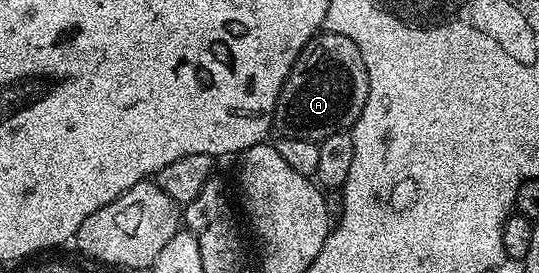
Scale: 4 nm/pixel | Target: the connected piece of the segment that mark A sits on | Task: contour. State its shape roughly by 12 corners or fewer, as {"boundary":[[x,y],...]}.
{"boundary":[[320,31],[275,105],[282,136],[352,129],[369,75],[353,39]]}

